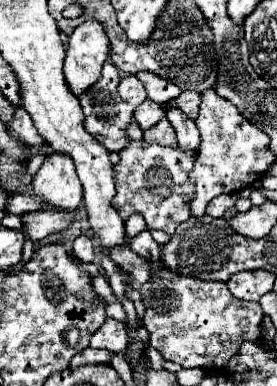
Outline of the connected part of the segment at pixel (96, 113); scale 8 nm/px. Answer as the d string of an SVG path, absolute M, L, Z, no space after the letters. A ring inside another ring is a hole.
M105 62L103 64L103 74L99 78L99 82L95 82L91 88L87 88L81 96L79 96L79 104L81 104L81 110L85 114L85 130L89 134L93 134L107 150L123 150L127 146L127 136L125 136L125 124L129 124L129 118L133 116L133 106L127 104L127 110L125 110L125 102L123 102L123 112L121 112L121 98L119 98L119 92L117 92L117 86L119 86L119 70L111 64L111 62ZM119 104L119 114L109 114L109 108L115 108Z

